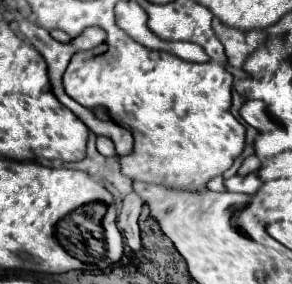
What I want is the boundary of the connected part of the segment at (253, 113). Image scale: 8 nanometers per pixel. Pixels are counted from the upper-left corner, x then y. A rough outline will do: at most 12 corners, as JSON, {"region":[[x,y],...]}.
{"region":[[248,100],[240,114],[258,132],[272,130],[262,100]]}

